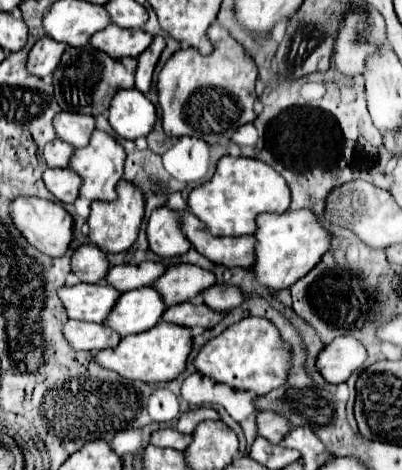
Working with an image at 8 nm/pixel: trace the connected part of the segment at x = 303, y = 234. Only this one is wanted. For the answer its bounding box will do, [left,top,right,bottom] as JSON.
[253,209,331,291]

